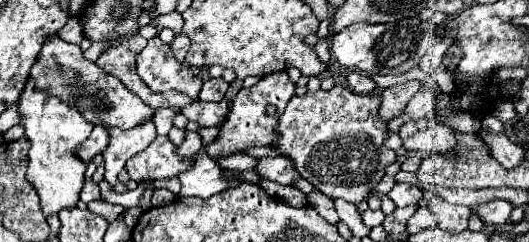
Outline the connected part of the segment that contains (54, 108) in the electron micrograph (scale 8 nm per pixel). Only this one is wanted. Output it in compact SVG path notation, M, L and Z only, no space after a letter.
M32 79L26 81L26 89L18 103L18 113L20 125L30 141L30 165L26 177L40 195L44 215L54 215L64 207L74 207L82 191L86 171L86 163L74 157L74 147L88 139L94 125L82 117L78 107L68 105L60 97L52 97L46 91L36 91Z

